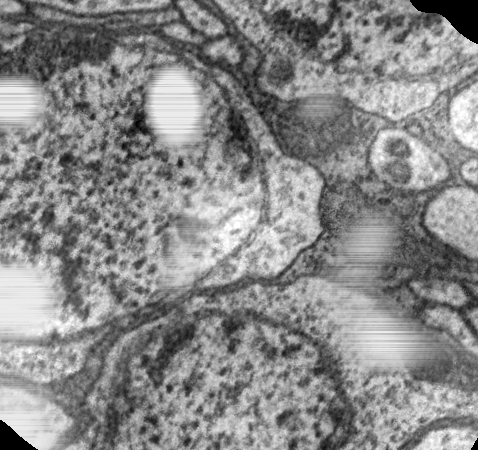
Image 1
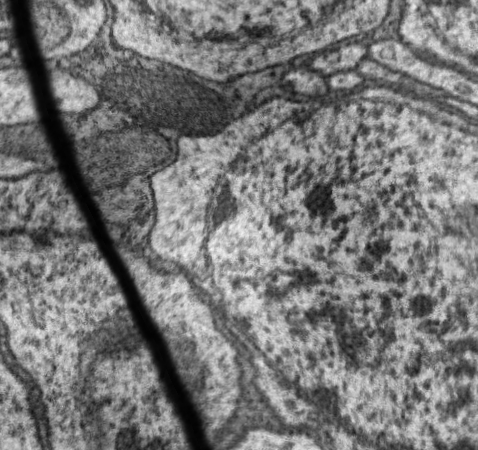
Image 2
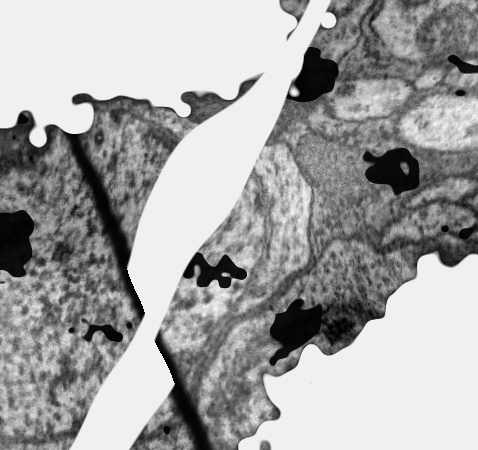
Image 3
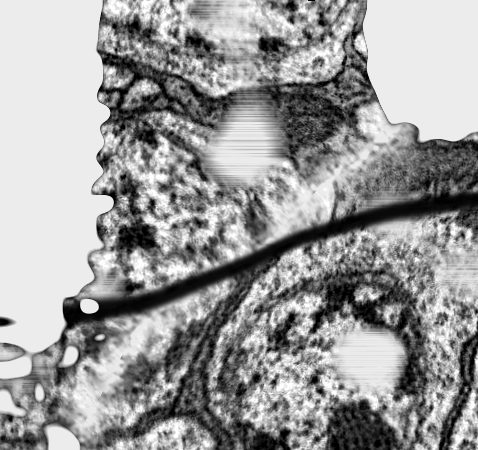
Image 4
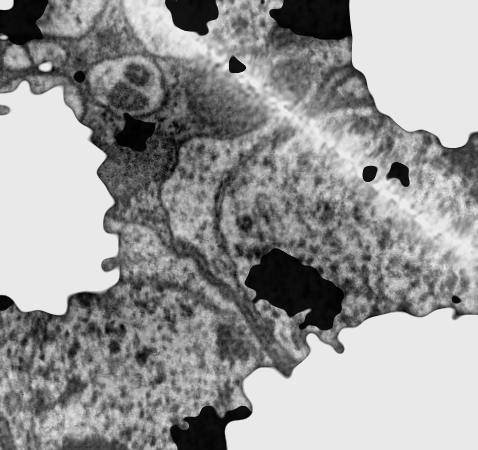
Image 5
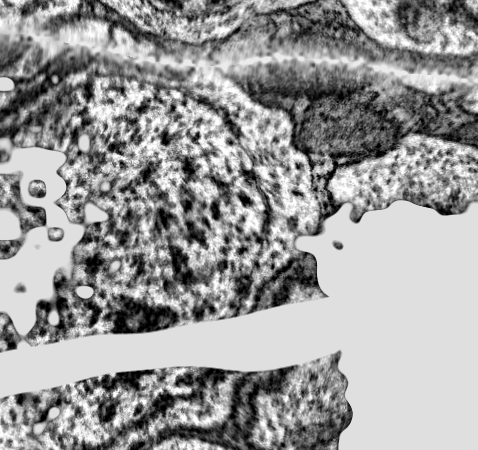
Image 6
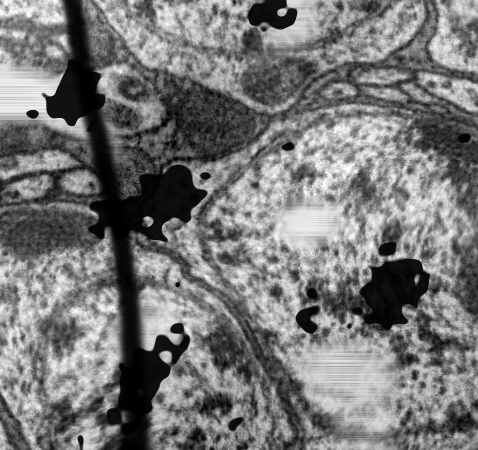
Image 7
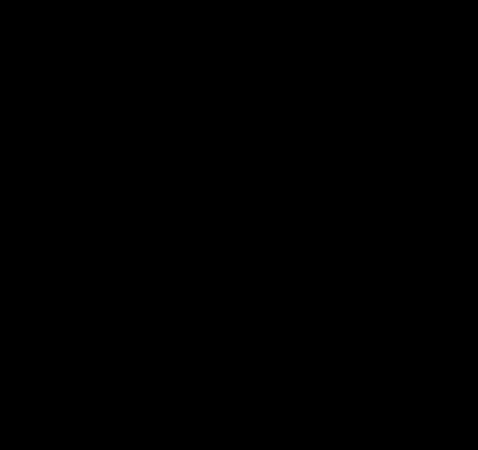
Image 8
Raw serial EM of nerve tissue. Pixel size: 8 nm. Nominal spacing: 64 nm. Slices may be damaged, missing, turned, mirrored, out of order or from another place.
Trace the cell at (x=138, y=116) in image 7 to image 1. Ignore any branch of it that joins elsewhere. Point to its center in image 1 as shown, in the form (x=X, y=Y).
(x=397, y=158)

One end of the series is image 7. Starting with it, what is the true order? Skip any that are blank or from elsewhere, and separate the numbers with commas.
7, 5, 1, 3, 4, 2, 6

